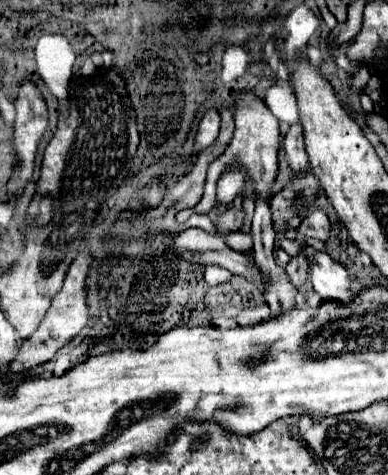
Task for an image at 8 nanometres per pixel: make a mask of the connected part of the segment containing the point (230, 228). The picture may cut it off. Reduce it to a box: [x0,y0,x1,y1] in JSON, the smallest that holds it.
[215,207,245,233]

